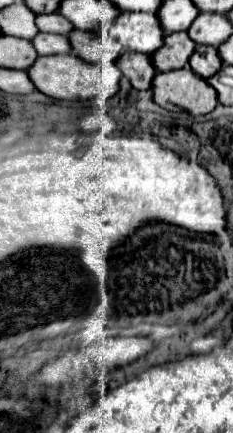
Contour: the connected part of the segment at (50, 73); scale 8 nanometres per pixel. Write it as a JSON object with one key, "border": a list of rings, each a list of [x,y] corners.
{"border":[[[66,55],[38,57],[36,63],[28,69],[28,75],[38,91],[42,91],[48,97],[64,99],[64,101],[98,99],[98,97],[110,99],[120,91],[120,71],[102,71],[98,65],[86,63],[76,55],[68,55],[68,63],[66,63]]]}

